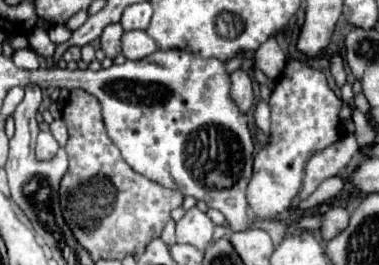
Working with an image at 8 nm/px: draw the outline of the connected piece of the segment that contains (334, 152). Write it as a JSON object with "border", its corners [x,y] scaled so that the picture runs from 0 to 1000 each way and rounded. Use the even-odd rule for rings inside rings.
{"border":[[[905,506],[889,536],[879,536],[868,558],[826,581],[805,626],[805,679],[799,679],[799,717],[794,717],[794,755],[821,740],[836,702],[873,672],[894,664],[900,649],[916,642],[916,619],[926,596],[942,581],[947,543],[931,506]]]}

